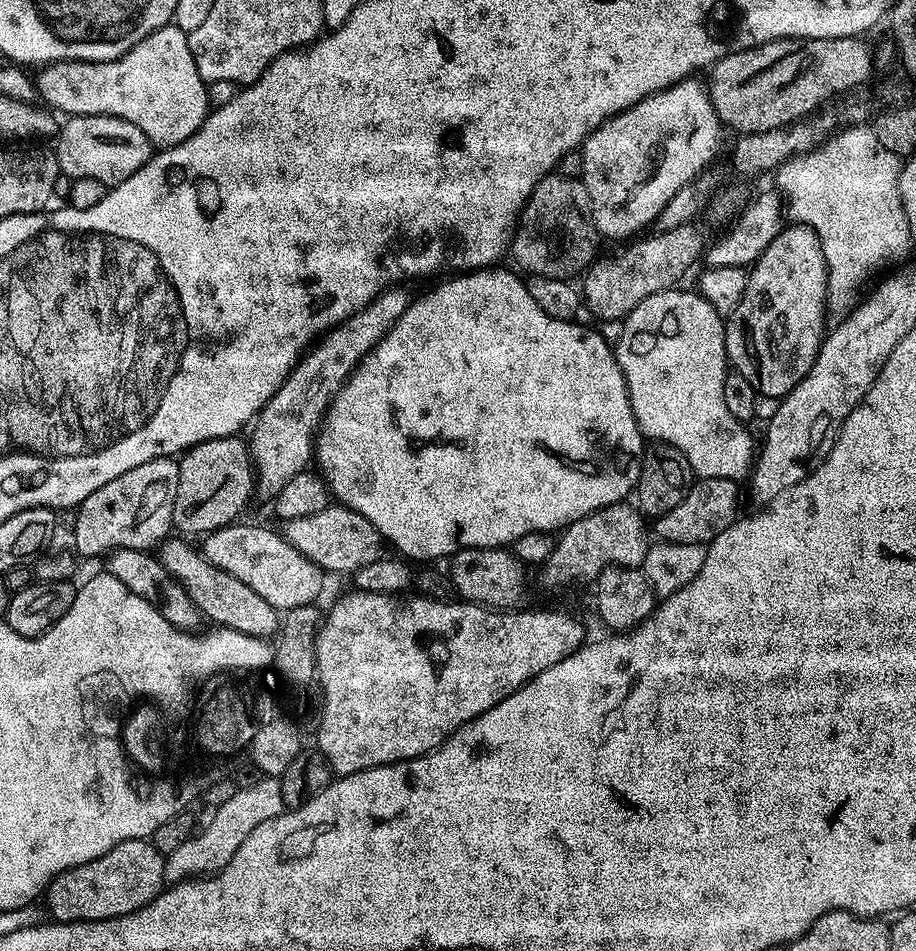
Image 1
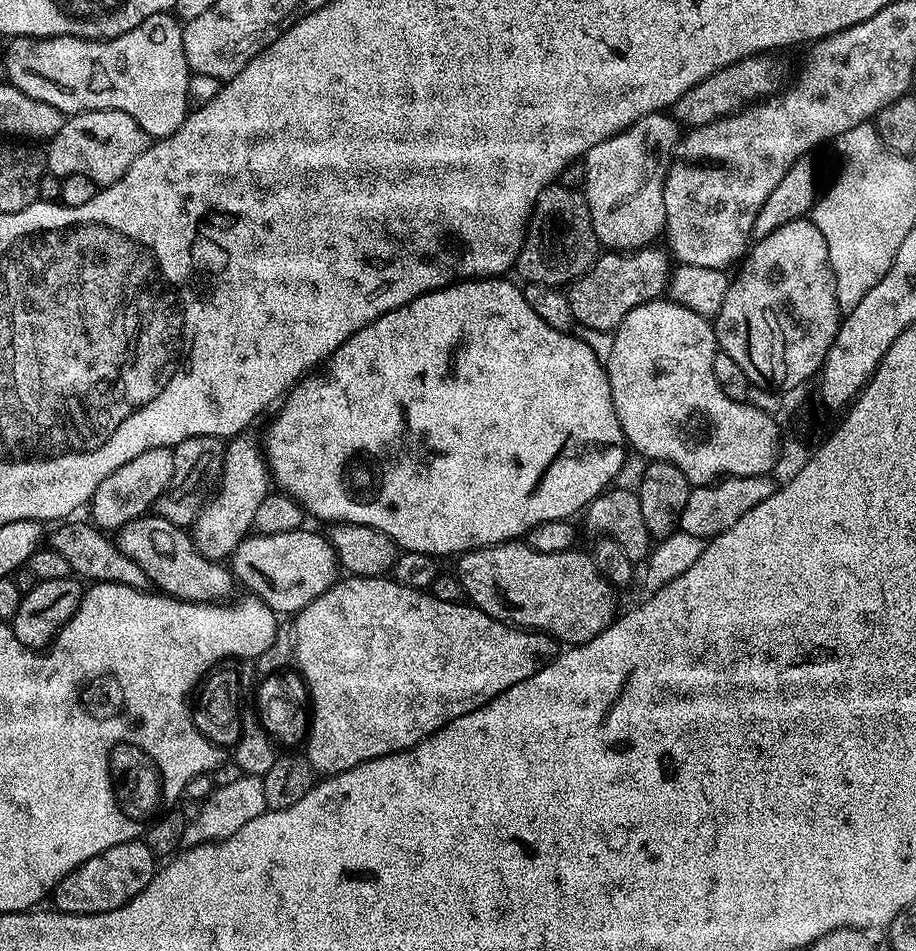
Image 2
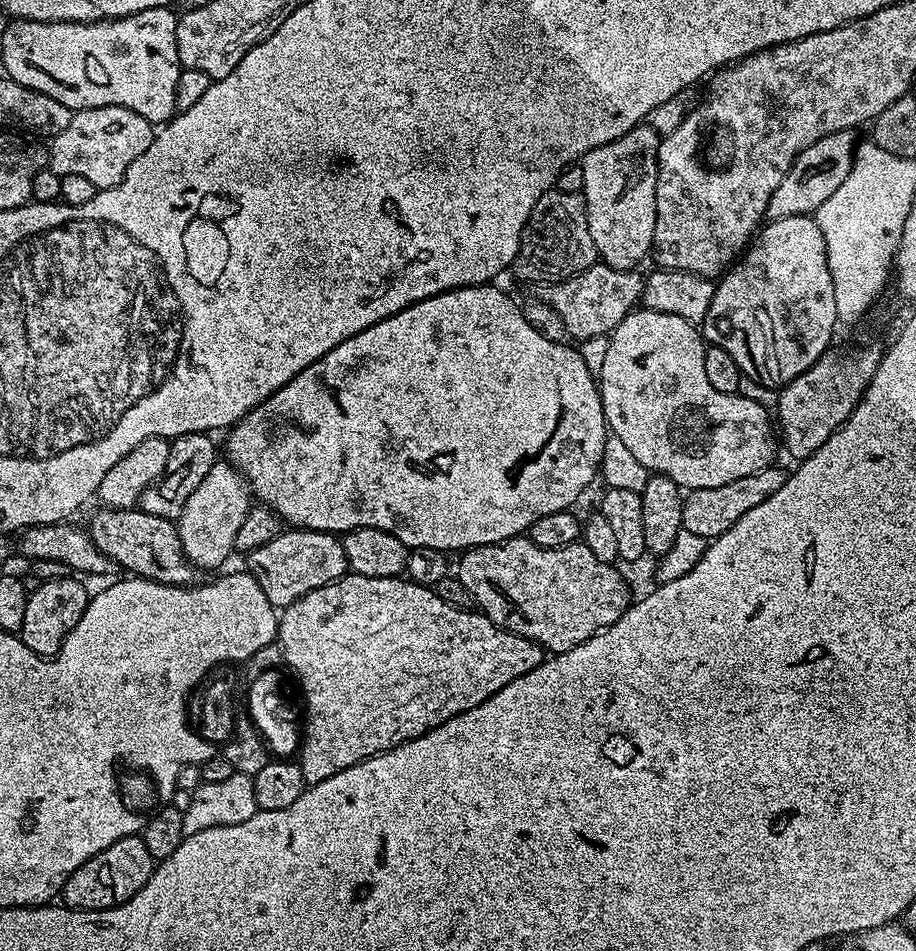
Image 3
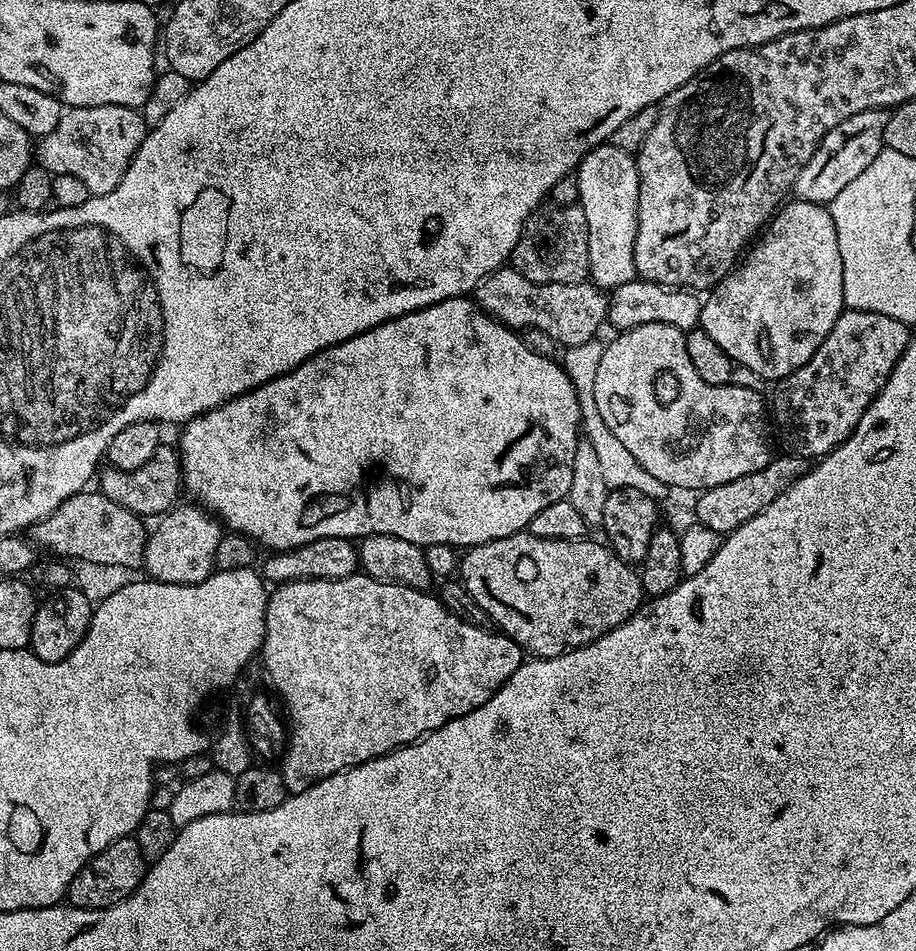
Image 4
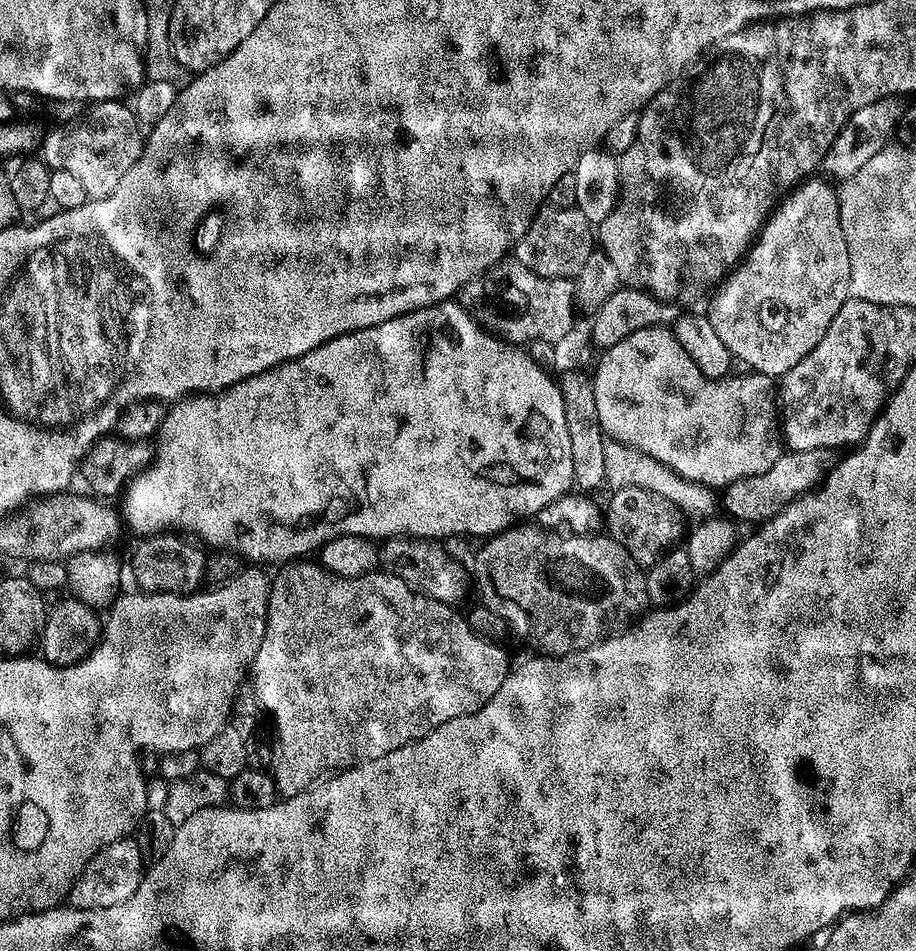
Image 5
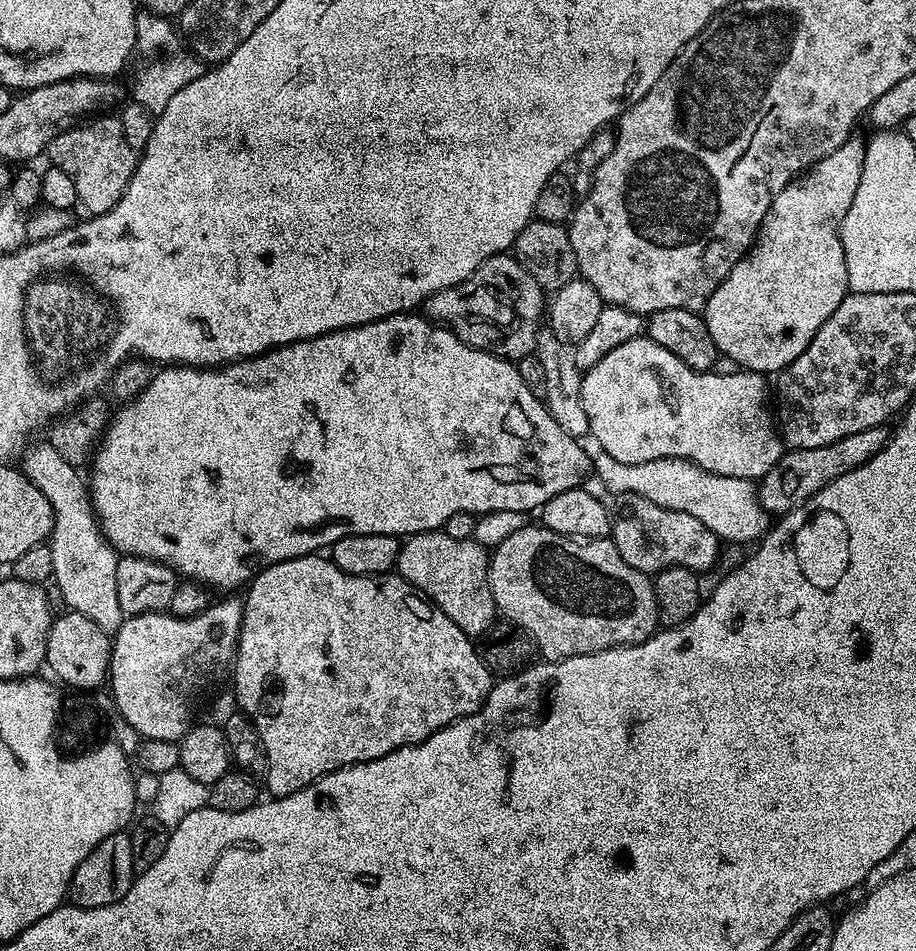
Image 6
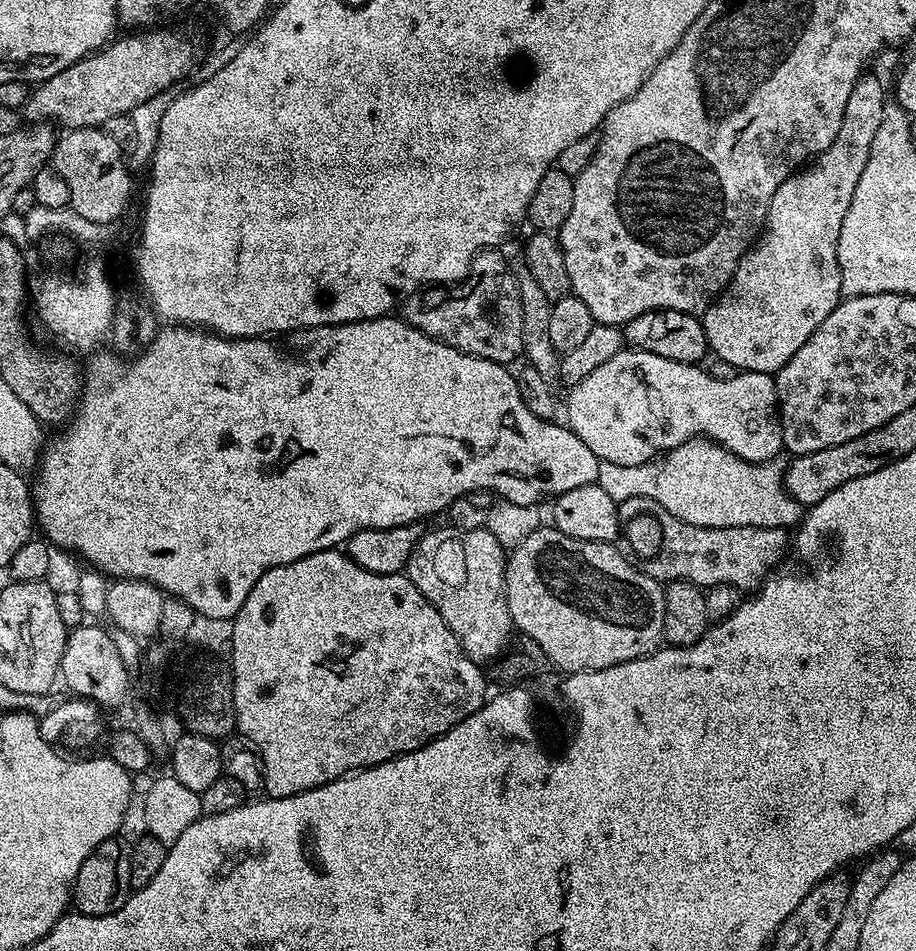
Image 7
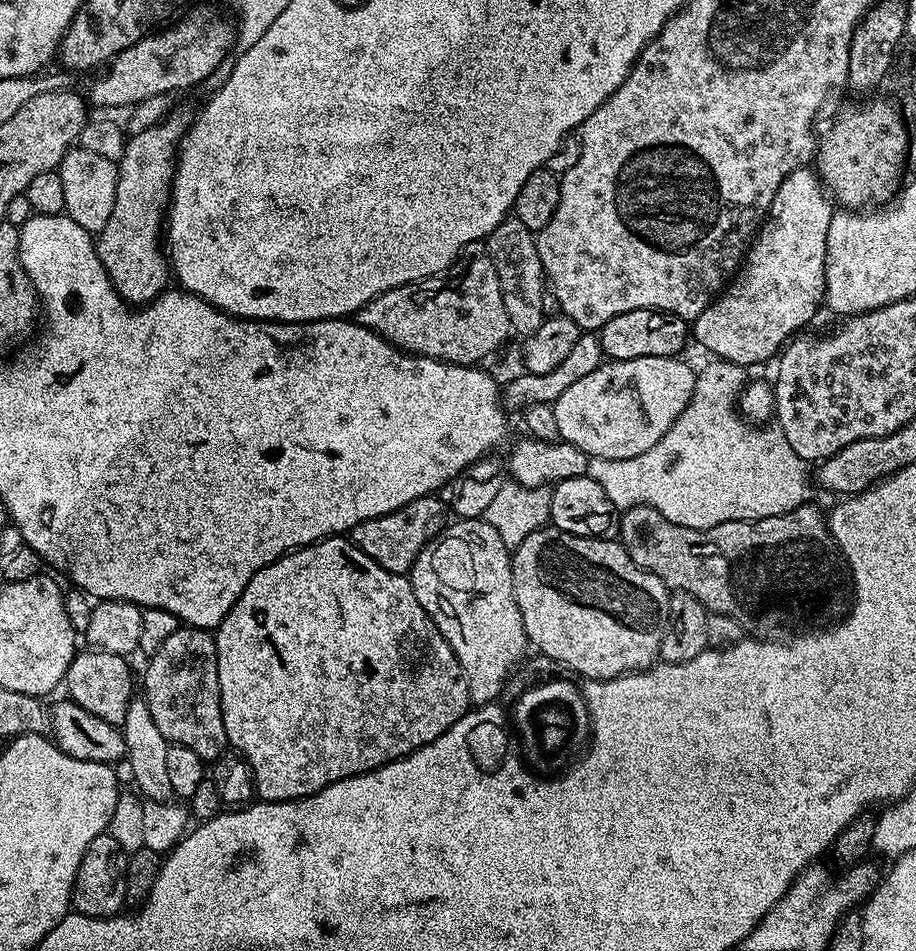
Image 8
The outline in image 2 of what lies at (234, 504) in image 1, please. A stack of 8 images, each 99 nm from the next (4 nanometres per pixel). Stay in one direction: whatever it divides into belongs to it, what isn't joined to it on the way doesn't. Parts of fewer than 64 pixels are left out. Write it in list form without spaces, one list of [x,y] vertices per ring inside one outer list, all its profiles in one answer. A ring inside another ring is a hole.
[[[218,436],[186,438],[174,448],[174,478],[170,486],[156,501],[155,511],[179,528],[187,529],[195,524],[205,505],[221,487],[224,474],[225,441]]]

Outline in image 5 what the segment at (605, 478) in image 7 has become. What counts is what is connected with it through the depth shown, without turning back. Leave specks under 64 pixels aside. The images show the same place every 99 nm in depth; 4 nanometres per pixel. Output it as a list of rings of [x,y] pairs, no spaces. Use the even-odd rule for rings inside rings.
[[[615,442],[605,443],[604,458],[606,460],[606,481],[613,489],[617,488],[637,488],[638,490],[650,490],[650,494],[659,494],[660,497],[666,498],[666,502],[674,502],[685,517],[692,518],[712,518],[717,515],[718,496],[713,489],[708,488],[705,484],[690,482],[682,478],[670,466],[650,458],[646,454],[625,447],[624,444]]]

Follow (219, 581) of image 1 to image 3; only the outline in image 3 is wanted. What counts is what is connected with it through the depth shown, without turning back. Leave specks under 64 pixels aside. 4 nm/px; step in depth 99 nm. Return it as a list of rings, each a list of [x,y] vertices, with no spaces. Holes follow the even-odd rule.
[[[139,506],[134,508],[101,507],[99,511],[100,513],[93,518],[92,525],[90,525],[92,541],[94,546],[98,546],[98,550],[102,550],[102,554],[106,554],[111,558],[113,565],[120,567],[121,564],[128,571],[125,573],[141,580],[153,580],[159,584],[188,586],[197,579],[198,569],[186,558],[173,521],[158,518],[154,514],[146,514]]]

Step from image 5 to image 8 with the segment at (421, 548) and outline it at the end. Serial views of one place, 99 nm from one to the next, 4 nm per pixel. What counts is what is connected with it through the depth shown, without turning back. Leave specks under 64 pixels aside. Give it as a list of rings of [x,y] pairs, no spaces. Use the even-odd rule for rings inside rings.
[[[482,518],[452,523],[412,563],[412,589],[454,650],[468,683],[469,701],[476,706],[491,704],[503,693],[508,675],[525,659],[524,647],[530,644],[514,594],[512,552]]]

